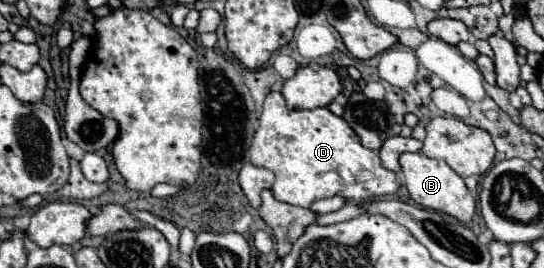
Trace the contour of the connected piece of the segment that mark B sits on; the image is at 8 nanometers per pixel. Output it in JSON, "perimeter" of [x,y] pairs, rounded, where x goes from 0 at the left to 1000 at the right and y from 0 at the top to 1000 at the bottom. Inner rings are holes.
{"perimeter":[[[743,567],[743,575],[735,575],[735,619],[739,619],[743,679],[746,679],[754,731],[776,776],[794,776],[794,784],[827,799],[846,828],[864,828],[871,813],[871,799],[875,799],[871,731],[857,701],[853,672],[816,597],[798,597],[798,590],[772,575],[772,567],[765,567],[765,575]]]}

